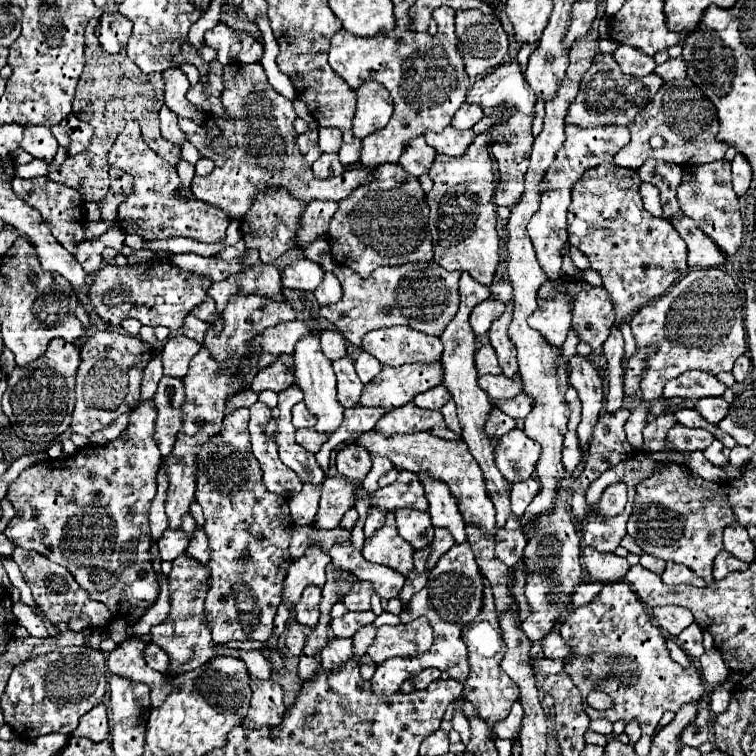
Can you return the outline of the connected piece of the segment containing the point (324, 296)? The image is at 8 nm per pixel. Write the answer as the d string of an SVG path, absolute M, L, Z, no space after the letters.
M324 273L324 281L314 291L318 305L336 303L340 299L340 295L342 295L342 289L340 289L340 283L336 281L336 277L332 273Z

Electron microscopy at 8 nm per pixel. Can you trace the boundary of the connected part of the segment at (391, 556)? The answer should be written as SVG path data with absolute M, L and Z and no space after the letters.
M388 511L386 521L370 539L364 541L362 555L370 563L380 563L390 569L396 569L402 575L408 575L414 569L412 563L414 549L400 537L394 525L394 512Z

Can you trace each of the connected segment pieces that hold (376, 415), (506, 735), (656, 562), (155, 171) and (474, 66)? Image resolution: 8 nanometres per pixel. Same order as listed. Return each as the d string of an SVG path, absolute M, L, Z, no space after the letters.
M356 407L356 409L346 409L344 411L344 421L336 433L330 435L330 439L322 445L322 449L316 453L318 465L328 473L328 463L330 463L330 453L336 445L346 443L352 433L366 433L376 427L376 421L386 415L386 409L376 409L376 407Z
M516 701L516 703L512 705L512 709L510 709L510 715L508 715L504 721L496 723L496 729L494 729L496 737L514 741L514 739L516 739L516 733L518 733L518 727L522 725L522 717L524 717L524 709L522 709L522 705Z
M642 555L640 557L640 565L644 567L644 569L648 569L648 571L652 571L652 573L664 573L664 567L666 567L666 561L662 561L662 559L656 559L656 557L652 557L652 555Z
M138 121L126 123L122 135L116 139L108 153L108 165L126 171L134 179L132 195L128 195L118 207L118 221L120 225L128 225L128 233L140 235L148 241L170 237L190 237L202 243L224 241L224 233L230 223L226 213L222 209L214 209L204 201L182 197L182 185L176 167L164 161L144 143Z
M478 9L456 11L456 37L458 37L458 49L466 61L466 73L470 79L490 73L508 55L508 35L502 29L498 17L492 13L484 15Z

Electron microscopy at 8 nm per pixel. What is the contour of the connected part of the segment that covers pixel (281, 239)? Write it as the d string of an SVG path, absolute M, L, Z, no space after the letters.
M286 189L260 191L258 197L254 197L252 209L240 223L242 241L248 249L260 251L262 263L274 263L286 251L300 249L300 245L296 245L296 225L300 225L300 213L304 213L304 205L300 205Z

